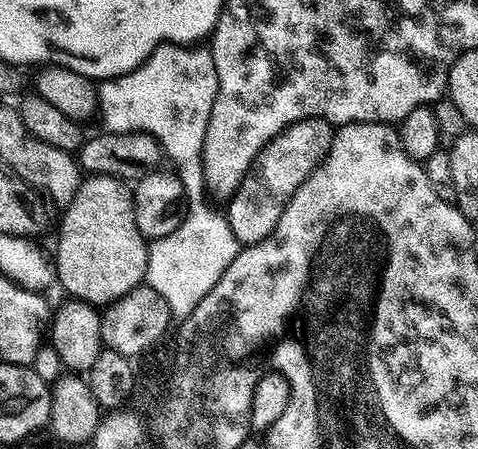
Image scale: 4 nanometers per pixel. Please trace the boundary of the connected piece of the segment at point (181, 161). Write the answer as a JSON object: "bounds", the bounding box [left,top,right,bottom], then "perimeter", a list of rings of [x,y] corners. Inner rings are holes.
{"bounds":[96,42,239,318],"perimeter":[[[162,42],[142,64],[122,76],[115,76],[112,80],[100,81],[96,89],[96,107],[101,110],[101,120],[104,131],[107,132],[145,132],[153,136],[161,146],[166,161],[173,160],[172,171],[181,179],[185,191],[187,207],[184,209],[181,224],[169,236],[164,236],[149,244],[149,257],[145,280],[148,287],[155,290],[155,294],[163,294],[163,302],[173,311],[174,317],[184,318],[203,302],[203,298],[213,289],[215,282],[231,266],[237,257],[239,245],[235,234],[231,234],[229,217],[224,211],[216,212],[205,201],[207,192],[207,177],[205,166],[201,161],[207,124],[211,118],[211,106],[217,98],[219,78],[215,74],[213,53],[205,46],[182,46]]]}

